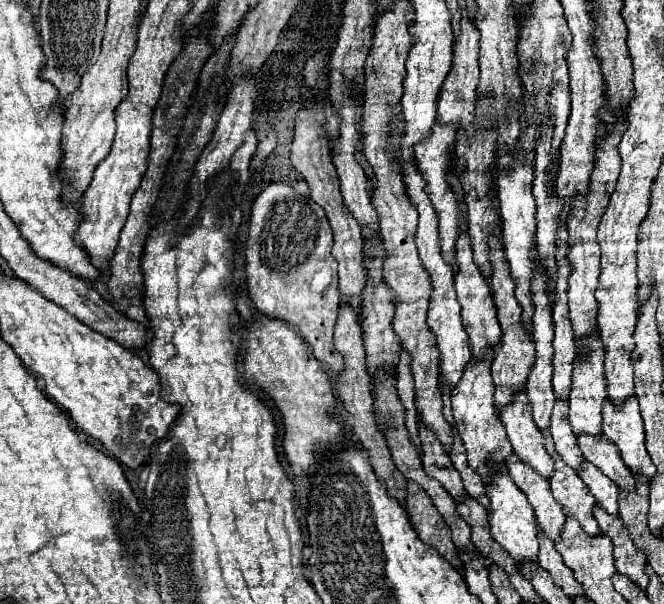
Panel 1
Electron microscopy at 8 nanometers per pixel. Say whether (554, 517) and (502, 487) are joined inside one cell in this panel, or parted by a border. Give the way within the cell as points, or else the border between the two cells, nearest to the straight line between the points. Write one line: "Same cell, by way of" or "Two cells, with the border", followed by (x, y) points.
Two cells, with the border (505, 467), (513, 483), (524, 492), (528, 502), (532, 503), (539, 529)

